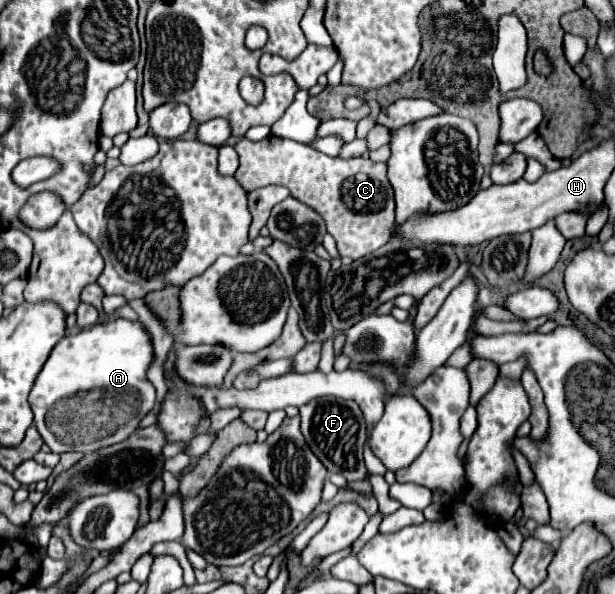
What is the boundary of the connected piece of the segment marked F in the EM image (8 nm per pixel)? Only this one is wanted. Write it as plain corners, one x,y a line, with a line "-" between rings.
319,398
301,406
299,414
301,414
301,432
305,436
305,442
309,444
313,454
321,458
321,462
331,474
339,472
347,480
359,480
367,476
365,472
367,468
363,462
363,444
367,438
365,420
355,402
351,400
325,402

